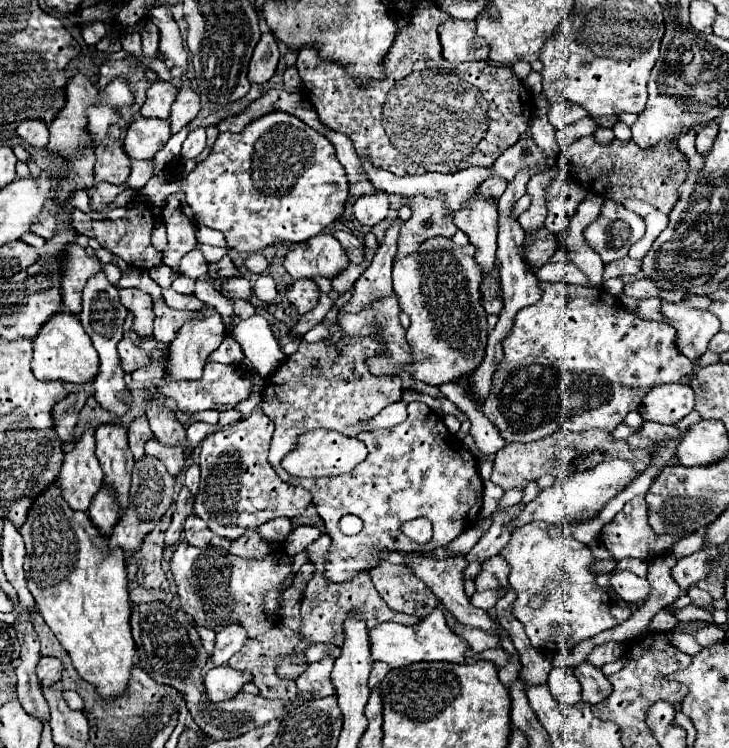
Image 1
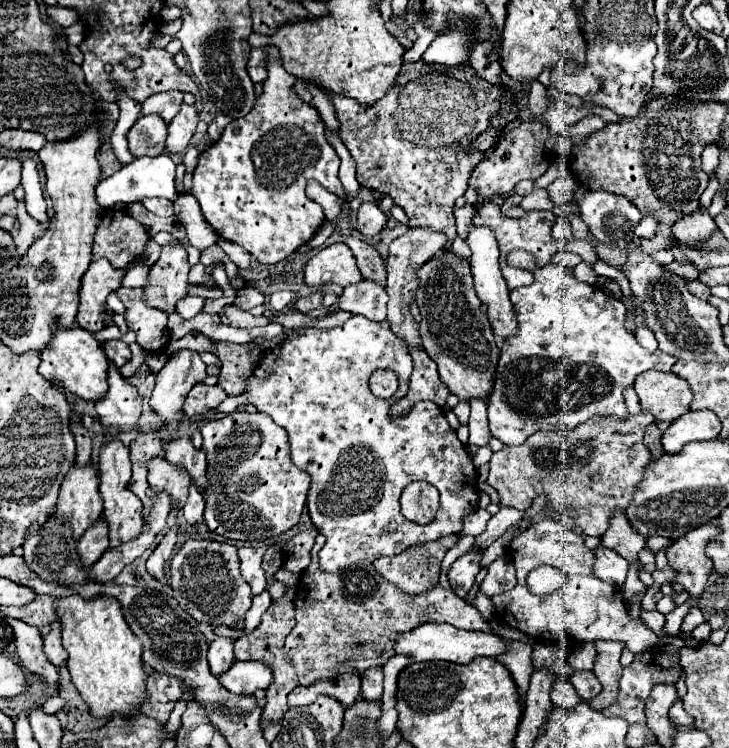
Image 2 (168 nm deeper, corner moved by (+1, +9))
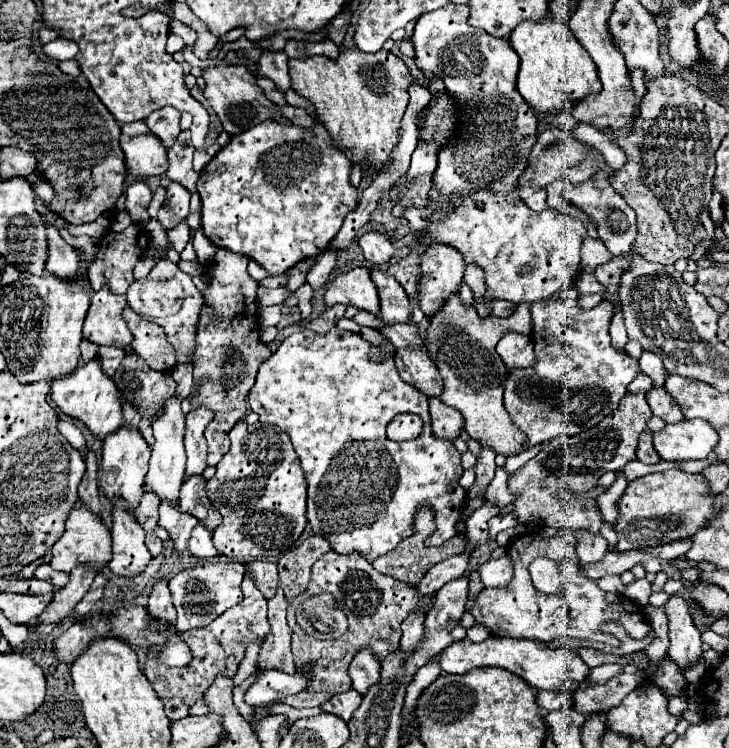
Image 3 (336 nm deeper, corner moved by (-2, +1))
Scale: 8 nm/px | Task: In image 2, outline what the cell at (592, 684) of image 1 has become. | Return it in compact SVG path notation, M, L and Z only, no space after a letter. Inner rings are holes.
M576 670L570 680L582 700L590 700L602 692L602 684L598 682L592 670Z

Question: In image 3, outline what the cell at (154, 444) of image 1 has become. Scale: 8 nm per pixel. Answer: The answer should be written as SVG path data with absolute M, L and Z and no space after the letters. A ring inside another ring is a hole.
M167 502L159 504L159 526L169 532L175 552L185 552L187 542L191 538L191 530L197 526L195 518L183 514L179 508L167 506Z

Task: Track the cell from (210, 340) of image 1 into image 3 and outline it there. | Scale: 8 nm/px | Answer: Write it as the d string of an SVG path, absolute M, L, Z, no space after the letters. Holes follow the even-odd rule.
M173 396L165 402L163 414L153 420L155 444L151 448L151 466L145 476L145 488L155 492L159 500L167 500L171 506L179 506L179 488L183 484L183 470L185 470L183 432L185 432L185 414L181 412L181 402Z

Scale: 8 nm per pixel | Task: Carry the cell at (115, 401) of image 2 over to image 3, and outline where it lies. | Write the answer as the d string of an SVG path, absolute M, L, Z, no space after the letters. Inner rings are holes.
M123 426L121 430L117 430L115 434L103 440L103 460L101 460L103 474L99 482L101 482L103 494L109 498L111 504L115 504L115 500L121 498L127 502L127 510L133 514L133 510L139 506L143 496L143 478L149 470L149 454L151 454L151 448L141 438L137 428Z

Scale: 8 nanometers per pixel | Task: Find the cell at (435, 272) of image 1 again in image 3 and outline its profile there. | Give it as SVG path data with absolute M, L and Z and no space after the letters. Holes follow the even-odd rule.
M459 296L451 298L447 306L429 324L425 346L429 358L443 374L443 402L459 410L465 418L467 434L481 446L489 446L497 454L515 456L527 446L527 436L511 422L509 412L503 406L503 386L507 380L507 368L495 352L497 342L507 332L531 334L531 304L519 304L513 316L508 318L479 318L475 308L465 308Z

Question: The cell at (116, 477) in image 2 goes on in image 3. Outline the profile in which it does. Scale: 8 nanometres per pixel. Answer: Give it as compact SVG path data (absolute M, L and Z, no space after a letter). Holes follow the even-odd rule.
M117 500L113 504L113 560L109 570L117 576L135 578L145 570L153 558L145 546L145 532L139 522L127 512L125 502Z

